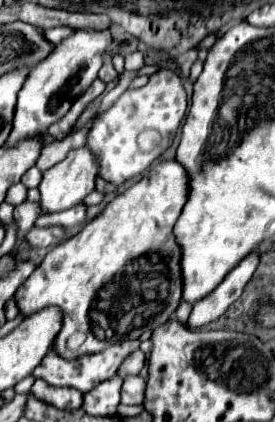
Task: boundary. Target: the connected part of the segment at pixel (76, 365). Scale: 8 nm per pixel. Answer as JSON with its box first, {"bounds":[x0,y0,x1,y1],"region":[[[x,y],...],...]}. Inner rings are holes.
{"bounds":[32,341,140,393],"region":[[[122,341],[122,343],[112,345],[110,349],[104,349],[104,351],[100,351],[100,353],[82,355],[82,357],[76,357],[76,359],[70,359],[70,361],[64,359],[64,357],[60,357],[54,349],[50,349],[50,351],[46,353],[46,357],[42,359],[42,363],[34,369],[32,375],[34,375],[36,379],[44,379],[48,385],[54,385],[54,387],[74,387],[74,389],[86,393],[86,391],[94,389],[98,383],[102,383],[102,381],[114,377],[116,371],[118,371],[118,367],[122,365],[122,361],[124,361],[134,349],[138,349],[138,345],[140,345],[140,341]]]}

